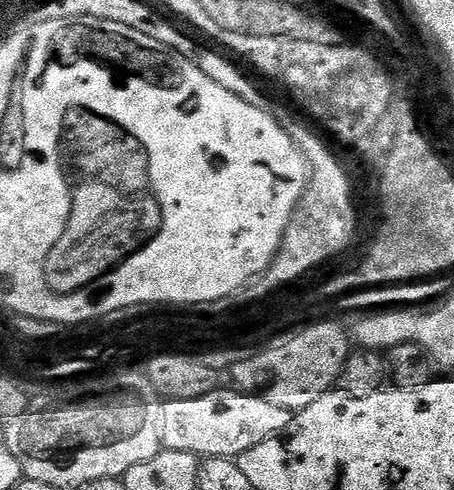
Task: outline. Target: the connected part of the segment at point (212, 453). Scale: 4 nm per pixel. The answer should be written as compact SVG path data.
M217 389L206 397L190 401L169 399L162 409L163 450L190 453L204 459L236 459L246 449L262 445L262 441L281 438L291 427L293 412L282 405L270 405L262 397L244 395L235 389Z

